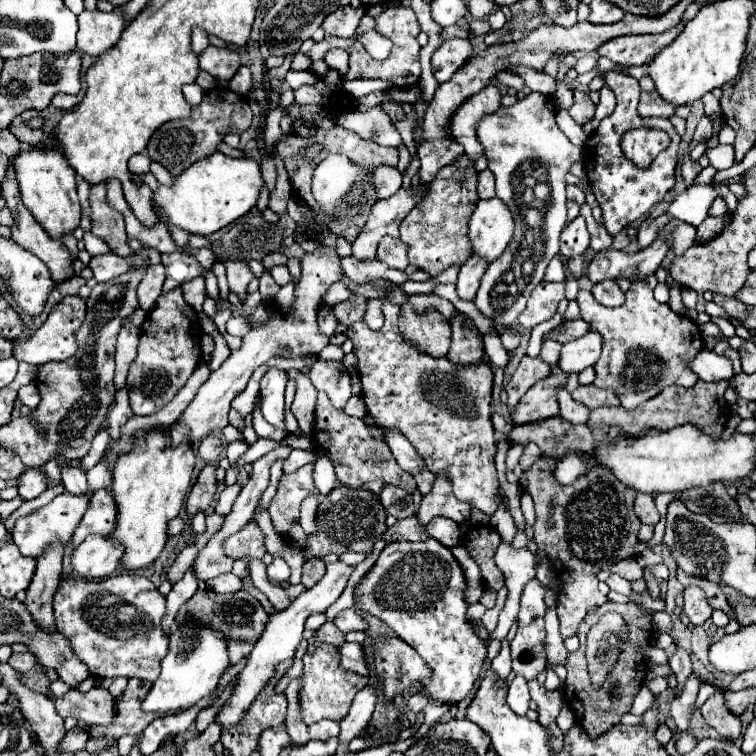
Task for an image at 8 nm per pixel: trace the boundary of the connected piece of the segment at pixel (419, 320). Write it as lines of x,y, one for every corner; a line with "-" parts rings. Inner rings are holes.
404,303
400,313
400,333
402,337
432,357
446,357
450,349
450,323
446,323
436,311
428,311
426,315
416,315
414,309

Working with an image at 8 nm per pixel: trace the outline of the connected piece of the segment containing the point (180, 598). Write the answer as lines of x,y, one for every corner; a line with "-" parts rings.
190,567
188,571
186,571
186,575
180,579
180,581
176,581
174,583
174,587
172,587
172,591
168,593
168,613
166,613
166,617
164,617
164,629
166,631
172,631
172,621
174,621
174,617
176,617
176,607
180,605
180,603
184,603
184,601
188,601
188,597
192,597
194,593
196,593
196,589
198,589
198,579
196,579
196,575
194,575
194,567

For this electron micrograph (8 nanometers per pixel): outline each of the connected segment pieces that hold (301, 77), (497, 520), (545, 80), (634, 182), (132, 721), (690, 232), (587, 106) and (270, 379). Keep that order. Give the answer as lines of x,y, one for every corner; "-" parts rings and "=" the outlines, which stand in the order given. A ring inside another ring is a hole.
288,71
286,73
286,83
292,87
292,89
298,89
300,85
304,83
312,83
314,77
310,71
=
498,495
498,509
496,509
494,515
490,517
490,525
494,525
494,527
498,529
498,533
500,533
500,537
502,537
504,543
512,543
512,539
514,539
514,535
516,535
516,525
514,525
514,521
512,521
510,513
506,511
500,495
=
514,67
512,71
524,75
526,79
526,85
532,89
532,91
538,91
542,95
554,95
556,93
556,81
552,77
548,77
544,71
538,73
534,69
526,69
526,67
=
606,71
606,73
598,73
598,75
604,77
606,87
610,87
614,91
616,109
612,115
602,119
598,129
588,137
588,141
584,145
584,165
586,165
586,175
588,175
588,183
592,187
592,193
596,195
602,209
606,209
606,227
610,233
618,233
618,231
626,229
630,223
634,223
636,219
642,219
650,211
650,207
660,203
664,199
664,195
672,189
680,135
674,131
670,121
642,119
638,115
638,111
636,111
638,99
640,99
638,79
618,73
618,71
-
640,127
660,129
660,131
666,131
670,137
670,145
646,169
640,169
638,165
634,165
620,147
624,133
630,129
640,129
=
128,679
124,693
116,697
116,719
108,727
88,727
90,739
100,739
100,737
118,739
122,735
142,733
158,717
156,713
144,713
140,709
140,703
148,689
150,689
148,681
=
682,223
672,235
670,235
670,243
672,243
672,249
676,255
682,255
694,241
694,227
688,225
688,223
=
574,89
574,105
570,107
568,113
578,125
588,123
594,117
594,105
592,105
588,93
584,93
580,89
=
268,369
260,381
262,415
270,425
284,431
284,435
288,435
286,423
284,423
284,387
286,387
286,381
288,381
288,375
286,375
286,371
280,371
280,369

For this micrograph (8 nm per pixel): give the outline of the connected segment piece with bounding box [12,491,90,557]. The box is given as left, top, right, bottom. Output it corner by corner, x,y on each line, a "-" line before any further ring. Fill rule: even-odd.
64,491
62,495
54,497
52,503
48,503
46,507
40,507
38,511
32,511
30,515
24,515
16,521
14,529
12,529
12,541
18,545
18,549
24,553
24,555
30,555
30,557
38,557
42,553
42,549
54,541
54,539
60,539
64,543
68,543
68,539
72,537
76,525
80,523
86,507
88,507
90,499
84,499
84,497
76,497
76,495
70,495
68,491

